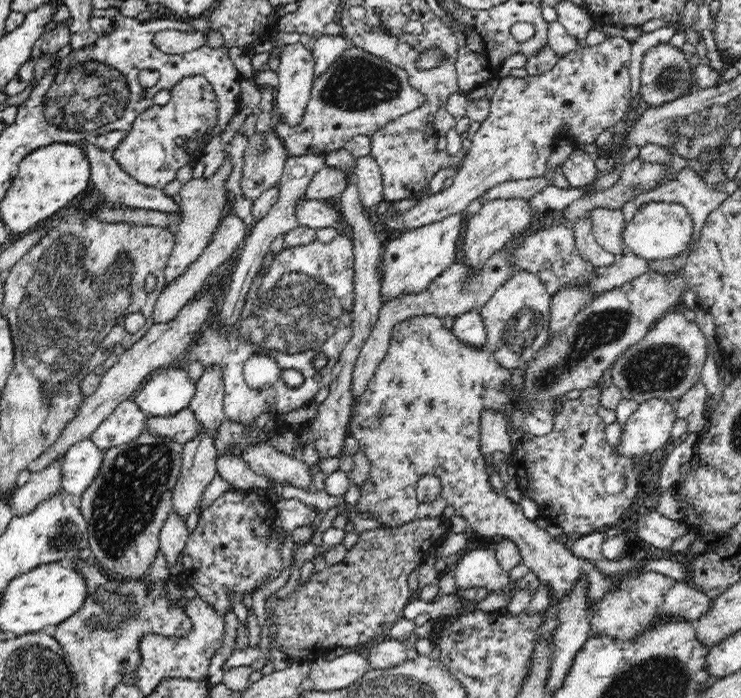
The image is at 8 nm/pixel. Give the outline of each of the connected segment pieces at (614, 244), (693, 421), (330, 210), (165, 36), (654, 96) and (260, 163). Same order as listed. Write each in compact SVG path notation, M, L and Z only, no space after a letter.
M595 208L589 212L589 217L595 241L612 254L624 255L625 246L621 242L621 232L626 228L627 222L621 209Z
M698 381L675 402L676 417L688 423L688 433L699 433L706 422L704 414L706 398L706 387L702 381Z
M300 197L294 212L298 225L314 229L334 227L340 230L345 227L341 213L323 201Z
M166 29L157 32L153 41L166 54L184 54L185 52L196 50L196 47L206 43L207 34L198 30L180 32L174 29Z
M662 42L662 44L647 50L641 62L642 85L640 86L640 96L642 100L657 107L691 93L694 68L690 67L687 58L682 49L674 47L669 42Z
M274 130L254 133L248 137L239 181L243 196L255 201L267 188L278 185L288 156Z

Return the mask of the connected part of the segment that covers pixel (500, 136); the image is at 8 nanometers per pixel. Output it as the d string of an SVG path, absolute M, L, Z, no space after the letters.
M608 37L597 45L579 45L576 49L565 54L555 65L538 76L514 78L508 76L499 78L500 84L490 103L488 116L480 123L478 130L470 136L471 146L457 170L450 187L442 189L438 194L426 197L404 213L393 210L384 215L376 215L376 206L366 208L379 230L392 232L412 231L439 222L448 215L465 213L466 207L472 200L491 189L493 186L529 178L544 177L547 174L547 160L551 155L553 144L562 138L561 132L568 129L563 138L572 143L594 143L598 135L608 127L614 126L624 116L630 104L631 79L628 72L630 50L633 43L624 37Z

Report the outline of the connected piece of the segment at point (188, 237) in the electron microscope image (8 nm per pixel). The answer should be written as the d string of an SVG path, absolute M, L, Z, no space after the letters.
M225 158L223 165L210 177L192 178L182 185L177 194L177 201L183 214L182 223L178 225L178 232L174 233L174 248L172 248L169 261L164 270L164 282L175 281L185 270L204 252L209 242L221 224L232 196L226 193L226 180L232 174L232 161Z

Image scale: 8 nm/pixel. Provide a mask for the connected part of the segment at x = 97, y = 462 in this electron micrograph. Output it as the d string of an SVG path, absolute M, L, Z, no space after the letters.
M90 440L74 444L62 460L62 490L69 494L84 495L88 486L94 482L105 453Z

